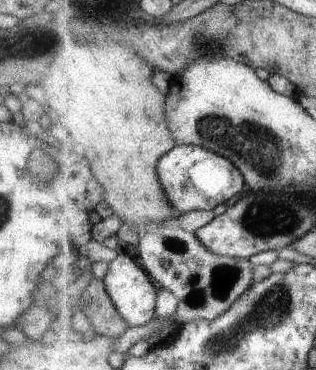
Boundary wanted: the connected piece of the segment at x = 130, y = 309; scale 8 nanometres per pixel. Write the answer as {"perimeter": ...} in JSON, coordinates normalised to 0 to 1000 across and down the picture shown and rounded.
{"perimeter":[[[380,681],[373,695],[342,714],[342,730],[326,757],[380,851],[415,881],[462,878],[497,857],[497,797],[506,781],[491,770],[487,754],[472,746],[472,738],[437,716],[405,684]]]}

